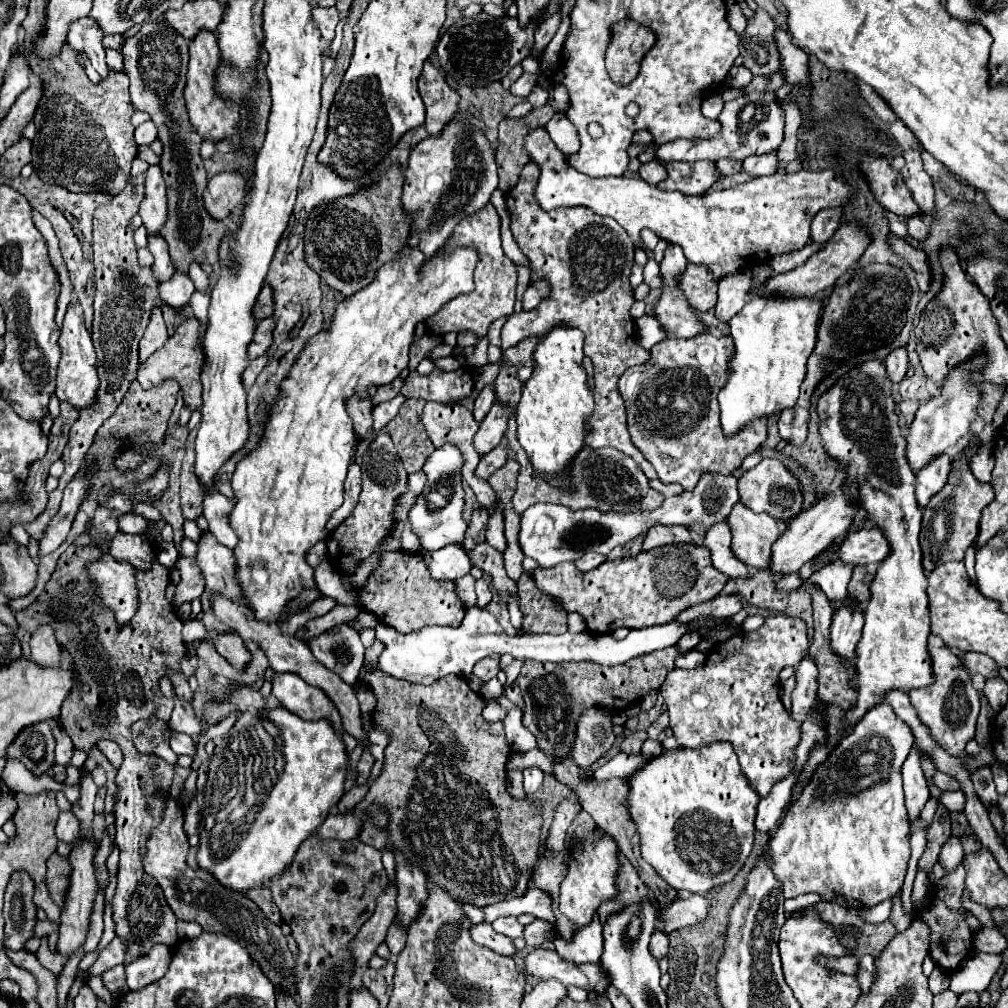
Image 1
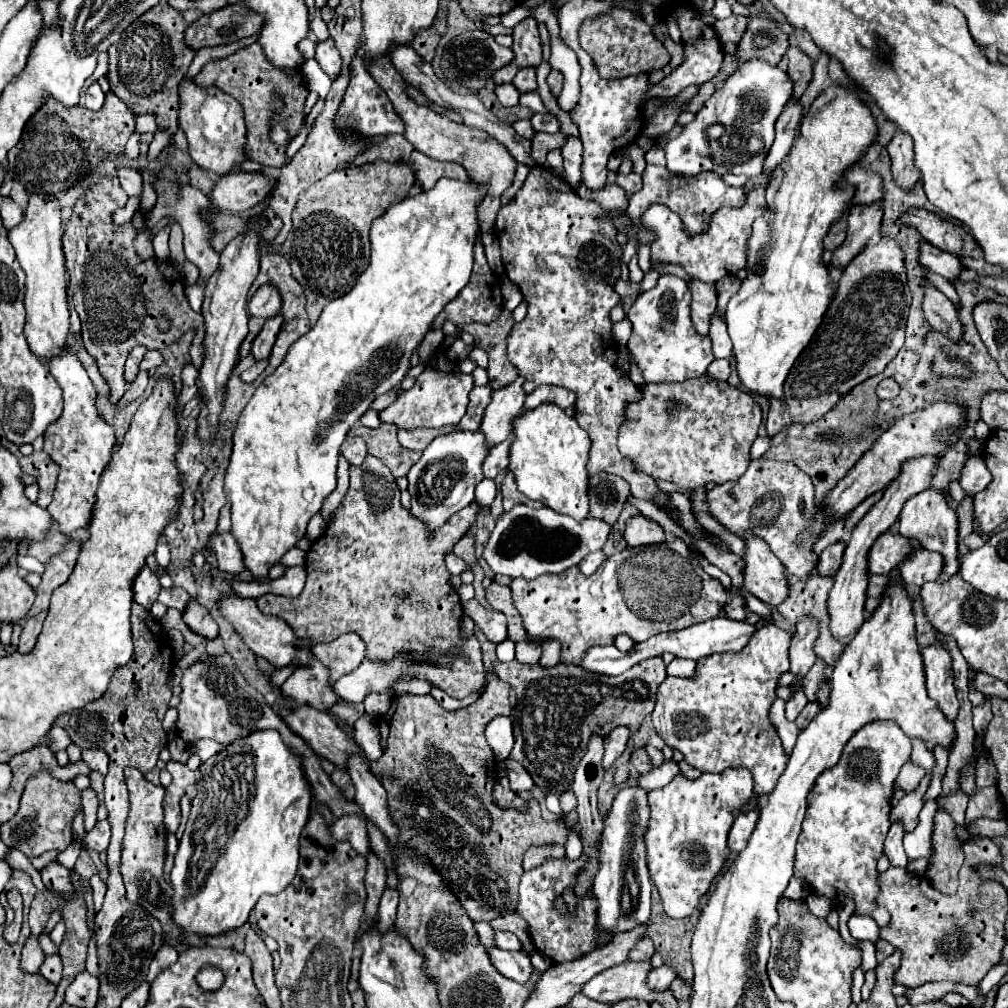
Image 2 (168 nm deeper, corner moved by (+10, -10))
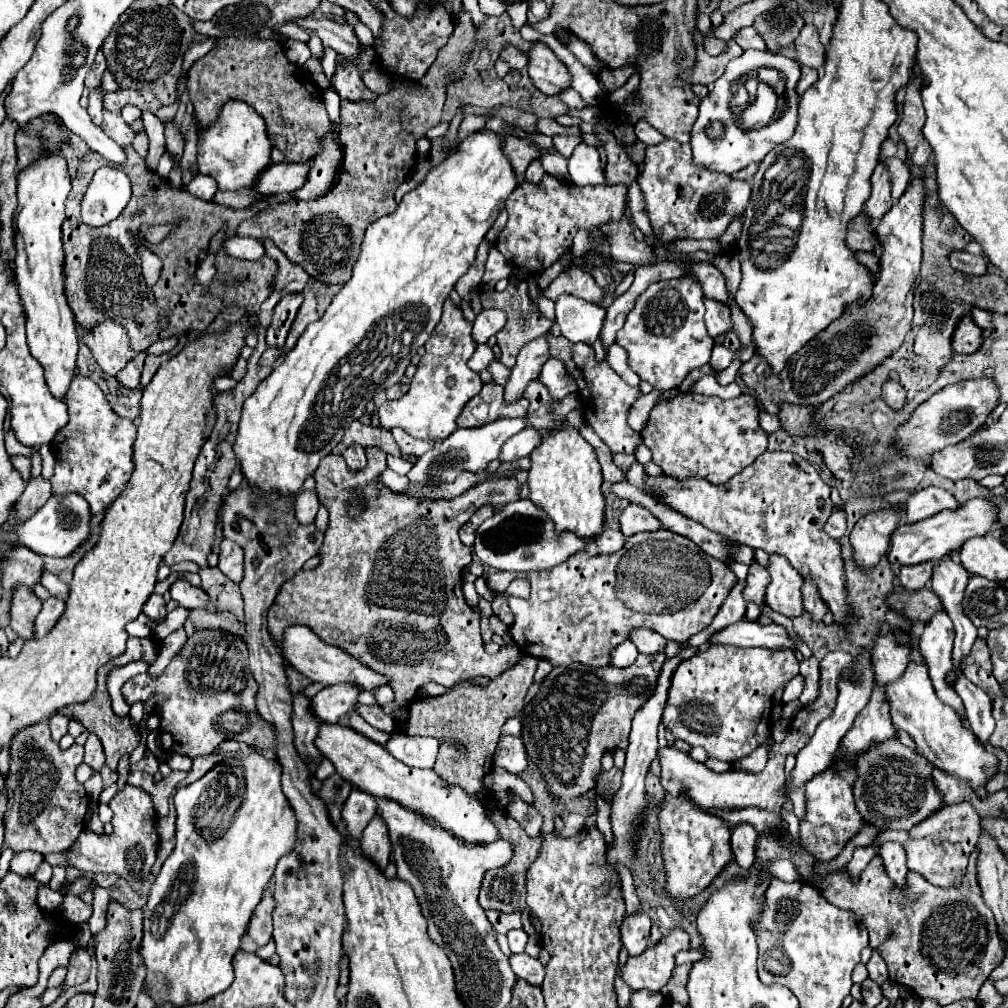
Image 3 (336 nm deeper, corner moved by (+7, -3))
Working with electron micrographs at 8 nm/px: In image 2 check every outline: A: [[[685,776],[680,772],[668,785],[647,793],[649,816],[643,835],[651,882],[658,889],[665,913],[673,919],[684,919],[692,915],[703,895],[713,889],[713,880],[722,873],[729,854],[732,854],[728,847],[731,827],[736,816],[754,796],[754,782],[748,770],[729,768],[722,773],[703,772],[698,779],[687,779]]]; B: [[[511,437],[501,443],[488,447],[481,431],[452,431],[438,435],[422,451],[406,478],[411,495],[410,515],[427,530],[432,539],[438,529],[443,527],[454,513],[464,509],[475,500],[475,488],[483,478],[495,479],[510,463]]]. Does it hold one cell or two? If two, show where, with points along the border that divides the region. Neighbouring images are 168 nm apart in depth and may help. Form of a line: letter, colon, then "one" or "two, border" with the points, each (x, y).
A: one
B: two, border (490, 448), (481, 463), (481, 472), (484, 477)

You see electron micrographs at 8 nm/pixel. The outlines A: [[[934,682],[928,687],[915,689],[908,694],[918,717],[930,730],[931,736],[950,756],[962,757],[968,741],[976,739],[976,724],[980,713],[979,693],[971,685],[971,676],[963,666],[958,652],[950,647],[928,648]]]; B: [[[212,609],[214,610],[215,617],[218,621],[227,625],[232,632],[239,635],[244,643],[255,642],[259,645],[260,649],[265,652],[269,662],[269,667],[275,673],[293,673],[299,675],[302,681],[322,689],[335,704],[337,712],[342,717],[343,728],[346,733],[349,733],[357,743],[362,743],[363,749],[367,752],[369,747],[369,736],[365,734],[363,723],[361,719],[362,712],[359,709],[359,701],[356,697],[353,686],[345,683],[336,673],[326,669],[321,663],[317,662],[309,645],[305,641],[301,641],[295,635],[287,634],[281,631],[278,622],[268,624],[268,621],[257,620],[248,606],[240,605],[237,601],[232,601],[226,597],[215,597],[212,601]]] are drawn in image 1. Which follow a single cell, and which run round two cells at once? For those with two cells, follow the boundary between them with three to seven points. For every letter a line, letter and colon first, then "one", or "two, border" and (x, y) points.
A: one
B: one

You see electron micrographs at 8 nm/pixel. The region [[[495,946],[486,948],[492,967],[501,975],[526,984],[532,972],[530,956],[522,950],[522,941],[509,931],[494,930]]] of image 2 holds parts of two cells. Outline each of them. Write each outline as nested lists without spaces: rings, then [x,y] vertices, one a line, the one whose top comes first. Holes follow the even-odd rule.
[[[494,930],[494,942],[498,949],[503,949],[511,952],[522,950],[522,941],[517,938],[517,935],[509,931]]]
[[[497,946],[486,948],[492,967],[501,975],[514,979],[517,983],[526,984],[532,972],[530,956],[523,950],[507,951]]]

